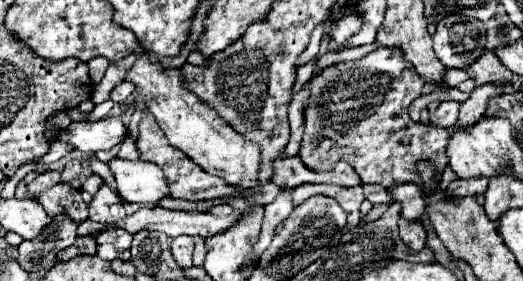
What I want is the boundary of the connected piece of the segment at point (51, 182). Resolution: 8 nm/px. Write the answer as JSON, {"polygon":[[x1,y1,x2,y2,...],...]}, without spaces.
{"polygon":[[41,172,29,186,27,186,27,198,37,198,43,190,53,188,55,184,61,182,59,172]]}

